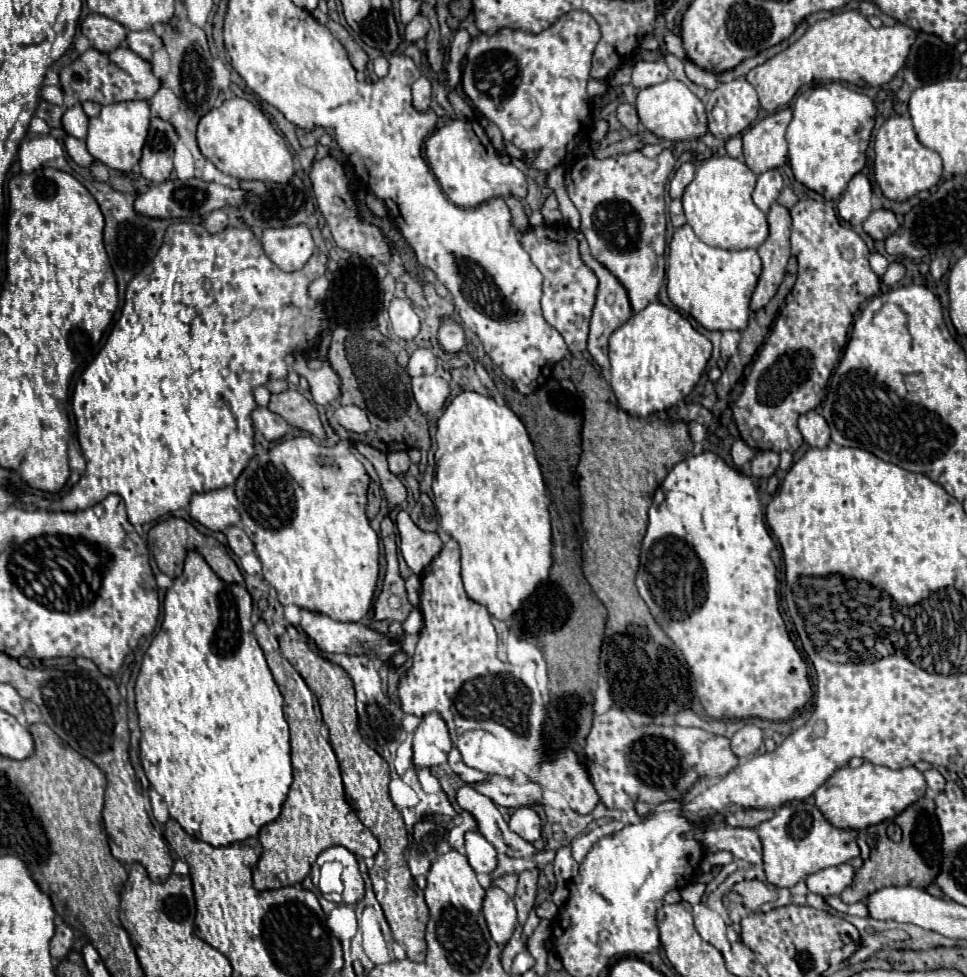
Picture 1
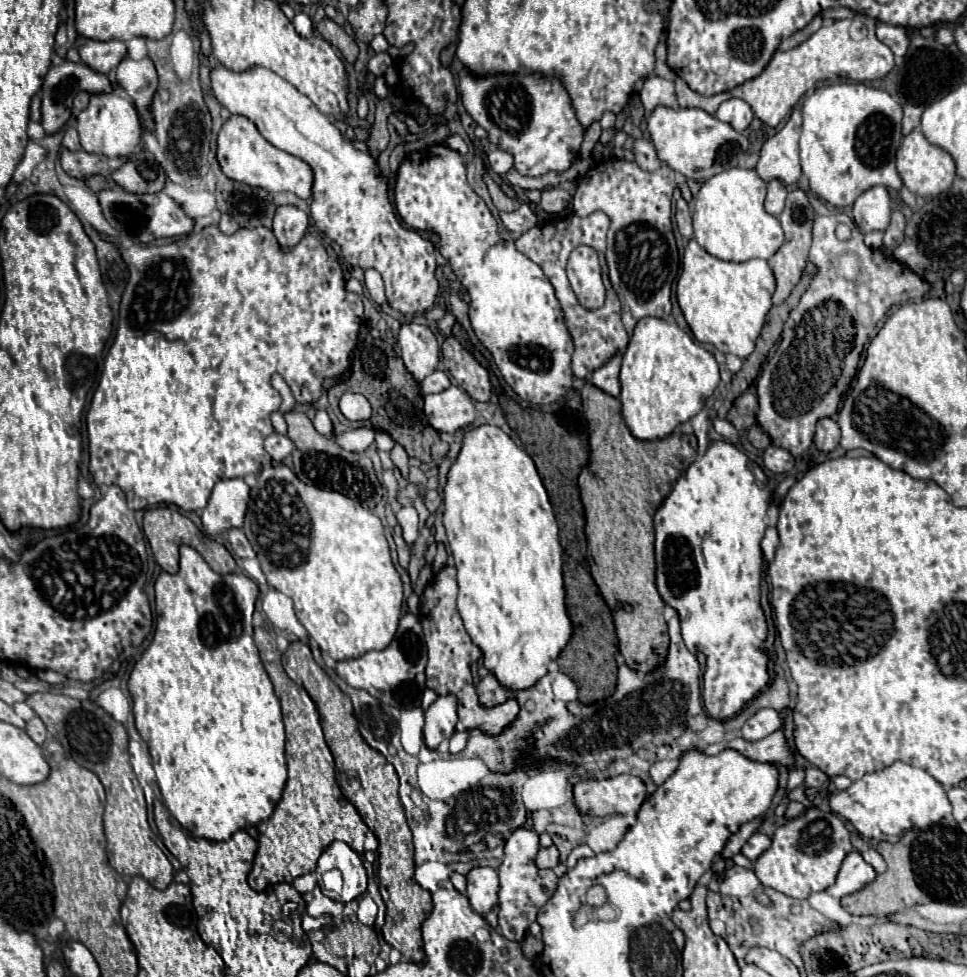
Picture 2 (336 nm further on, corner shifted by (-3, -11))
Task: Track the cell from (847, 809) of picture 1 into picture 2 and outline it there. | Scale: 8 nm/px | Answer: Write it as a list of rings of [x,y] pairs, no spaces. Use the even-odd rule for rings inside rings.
[[[895,762],[889,768],[865,774],[861,780],[853,782],[851,788],[831,794],[829,804],[831,810],[847,818],[863,838],[887,842],[899,842],[907,830],[923,830],[951,814],[951,802],[943,786],[925,770],[905,762]]]

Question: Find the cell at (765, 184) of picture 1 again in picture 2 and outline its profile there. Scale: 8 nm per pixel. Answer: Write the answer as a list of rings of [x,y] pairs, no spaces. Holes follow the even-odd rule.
[[[771,180],[767,184],[767,200],[765,200],[765,210],[773,216],[779,216],[783,212],[785,206],[785,198],[787,198],[787,190],[783,186],[783,182],[779,180]]]

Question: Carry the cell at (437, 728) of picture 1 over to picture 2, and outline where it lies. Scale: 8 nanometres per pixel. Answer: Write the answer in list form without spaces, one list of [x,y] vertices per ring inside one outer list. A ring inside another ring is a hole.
[[[453,694],[439,696],[425,710],[425,726],[423,738],[427,748],[437,748],[443,738],[449,738],[455,732],[457,724],[457,698]]]

